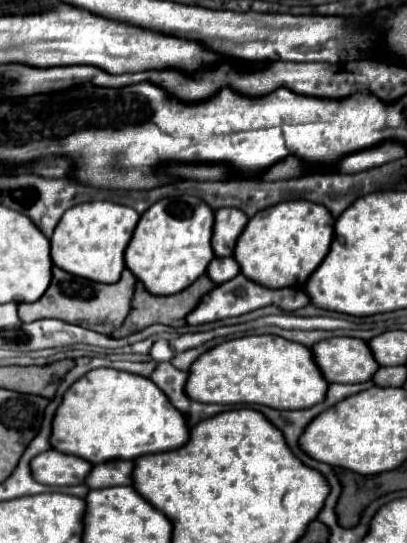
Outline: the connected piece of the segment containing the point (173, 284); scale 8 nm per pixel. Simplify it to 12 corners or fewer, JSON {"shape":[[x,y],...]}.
{"shape":[[189,194],[141,216],[125,264],[177,294],[213,260],[213,210]]}

